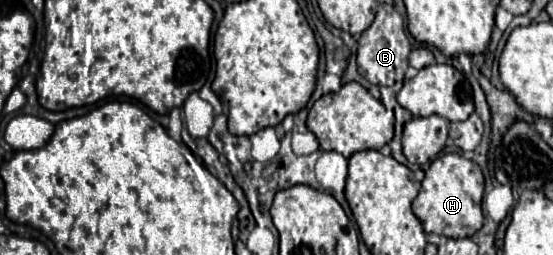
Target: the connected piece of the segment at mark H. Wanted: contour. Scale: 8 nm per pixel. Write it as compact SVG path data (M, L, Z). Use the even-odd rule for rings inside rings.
M445 153L437 157L425 171L419 195L413 201L413 213L421 221L425 233L437 233L445 237L471 237L483 227L481 197L485 179L481 167L459 153Z

